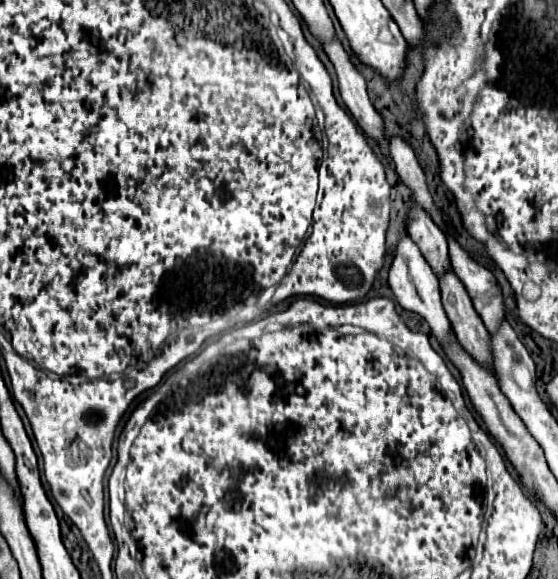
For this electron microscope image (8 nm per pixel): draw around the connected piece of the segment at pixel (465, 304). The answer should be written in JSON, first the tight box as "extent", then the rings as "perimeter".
{"extent":[439,269,487,367],"perimeter":[[[447,269],[439,275],[439,287],[443,309],[451,319],[451,327],[459,343],[463,343],[463,347],[467,347],[467,351],[487,367],[487,329],[477,315],[465,285],[453,269]]]}

